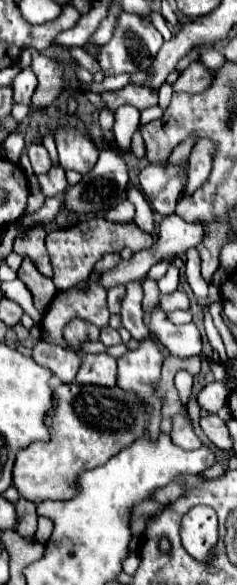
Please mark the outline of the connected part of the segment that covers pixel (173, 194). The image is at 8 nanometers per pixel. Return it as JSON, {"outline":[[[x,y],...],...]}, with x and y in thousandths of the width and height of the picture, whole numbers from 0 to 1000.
{"outline":[[[793,275],[759,292],[717,279],[684,282],[633,279],[591,292],[591,323],[658,364],[675,368],[734,364],[759,330],[785,316],[785,296],[793,296]]]}

